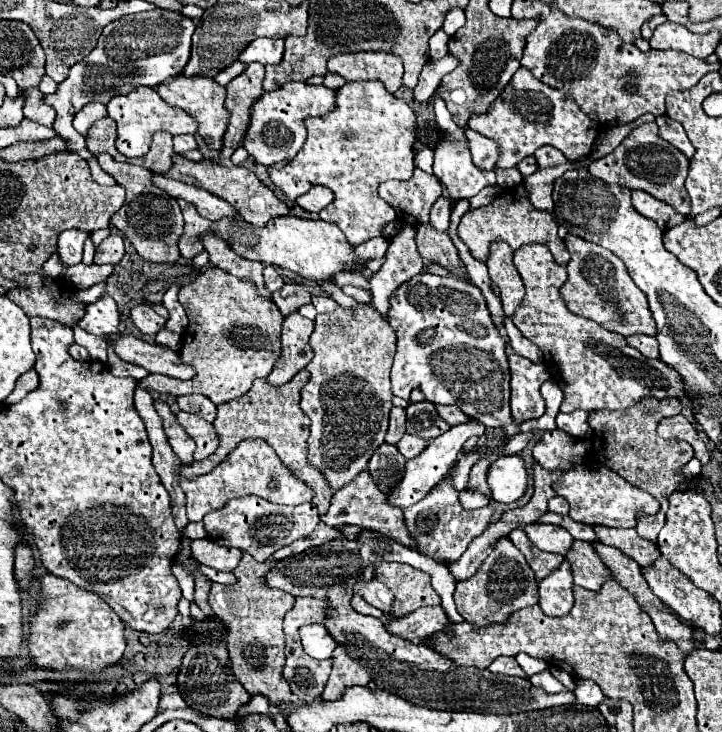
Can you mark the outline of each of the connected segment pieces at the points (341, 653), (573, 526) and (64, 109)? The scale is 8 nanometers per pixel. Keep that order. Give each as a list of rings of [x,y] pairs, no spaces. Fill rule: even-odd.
[[[338,644],[333,652],[333,672],[327,680],[327,686],[321,694],[323,702],[335,700],[339,698],[339,694],[343,694],[343,690],[351,688],[351,686],[367,686],[371,680],[370,674],[357,660],[351,658],[343,646]]]
[[[547,512],[543,518],[539,518],[539,522],[551,522],[551,524],[557,524],[557,526],[563,526],[565,530],[569,530],[573,534],[575,540],[585,540],[585,542],[595,542],[597,536],[593,532],[593,528],[589,524],[581,524],[581,522],[575,522],[571,520],[569,516],[561,516],[561,514],[553,514],[553,512]]]
[[[155,8],[151,12],[123,16],[103,28],[97,46],[89,52],[83,62],[71,66],[69,76],[57,86],[55,94],[47,94],[45,102],[51,104],[57,112],[57,134],[69,142],[69,150],[83,156],[83,142],[81,136],[73,130],[73,116],[89,102],[103,102],[107,104],[113,98],[113,88],[119,86],[119,94],[127,94],[137,86],[159,86],[167,78],[173,78],[183,72],[187,66],[189,50],[191,50],[191,34],[195,24],[191,18],[181,16],[179,12]]]

